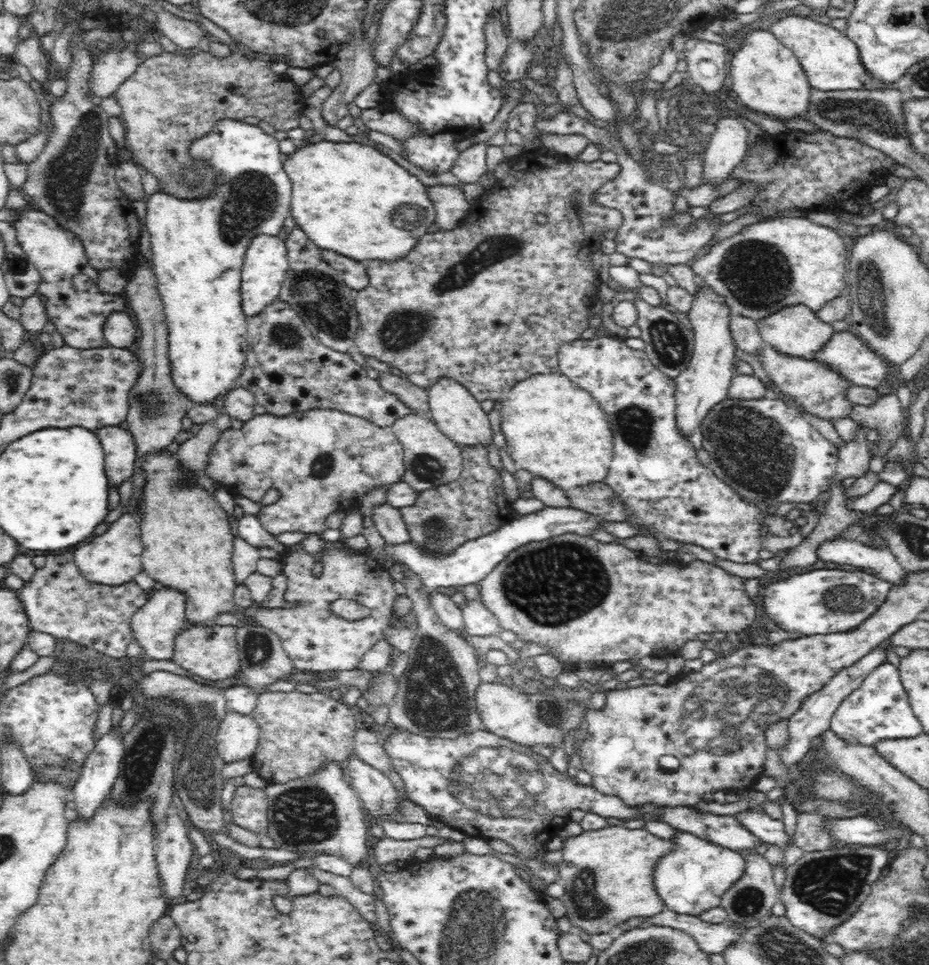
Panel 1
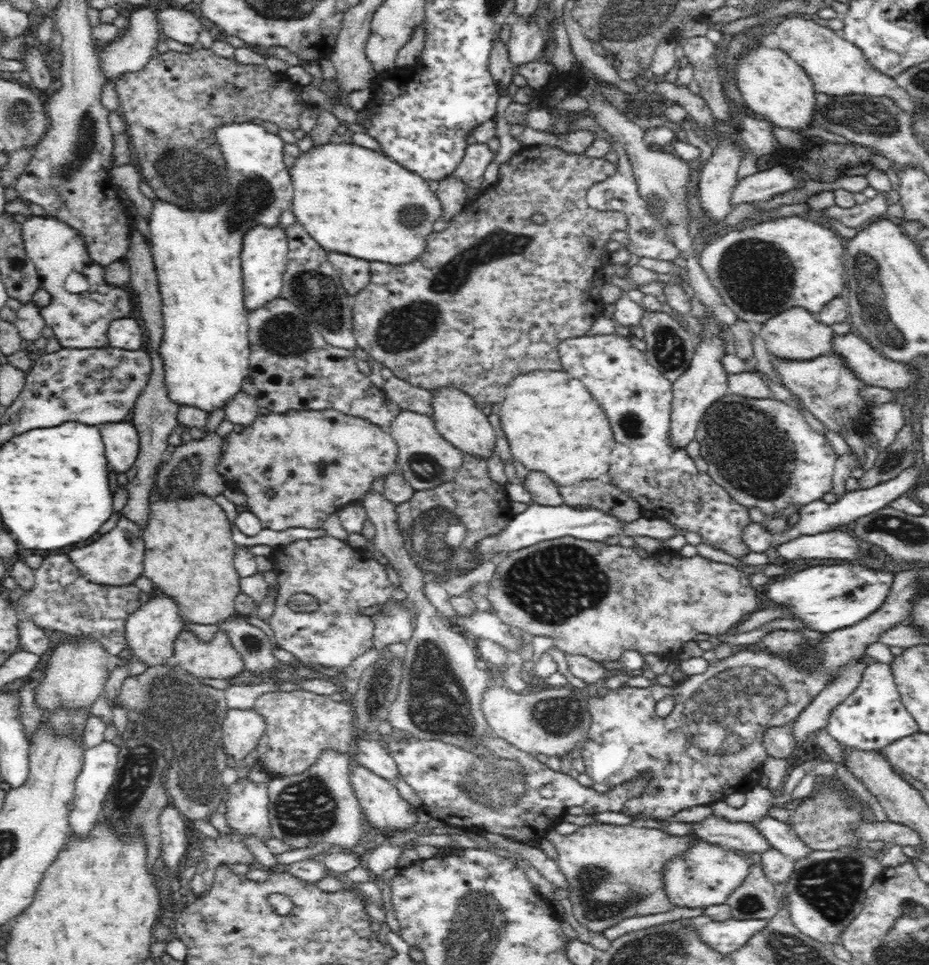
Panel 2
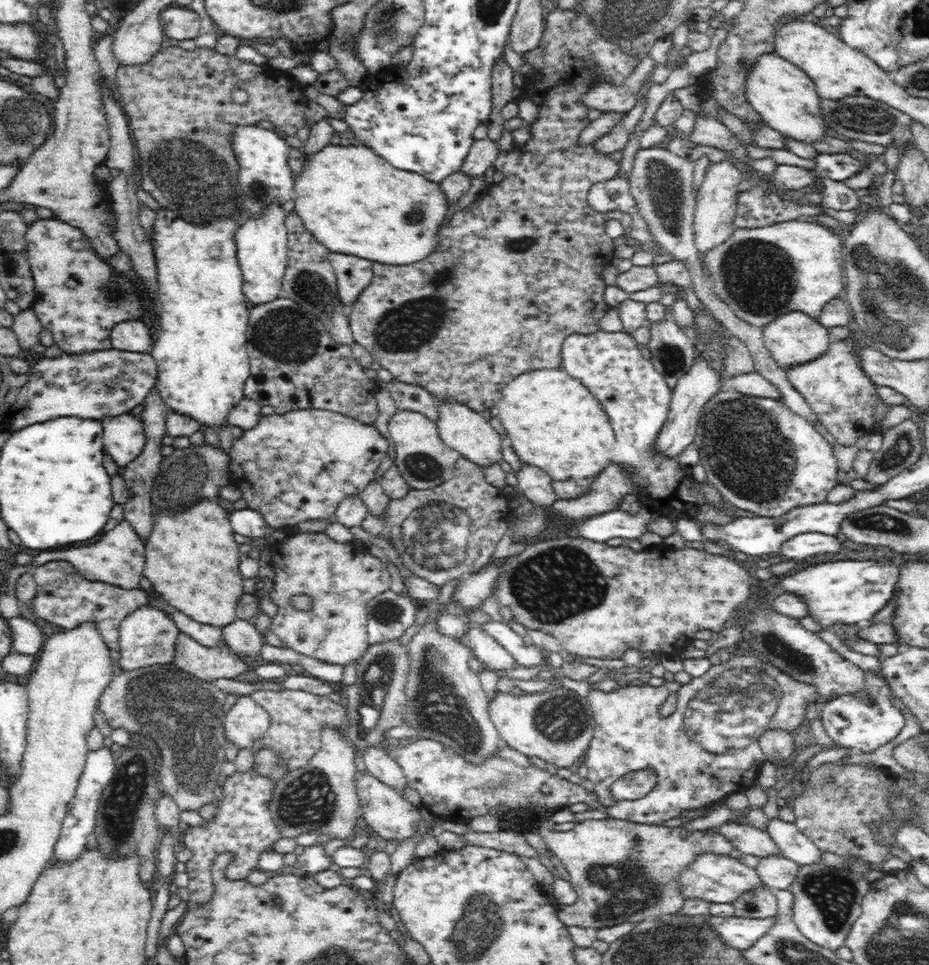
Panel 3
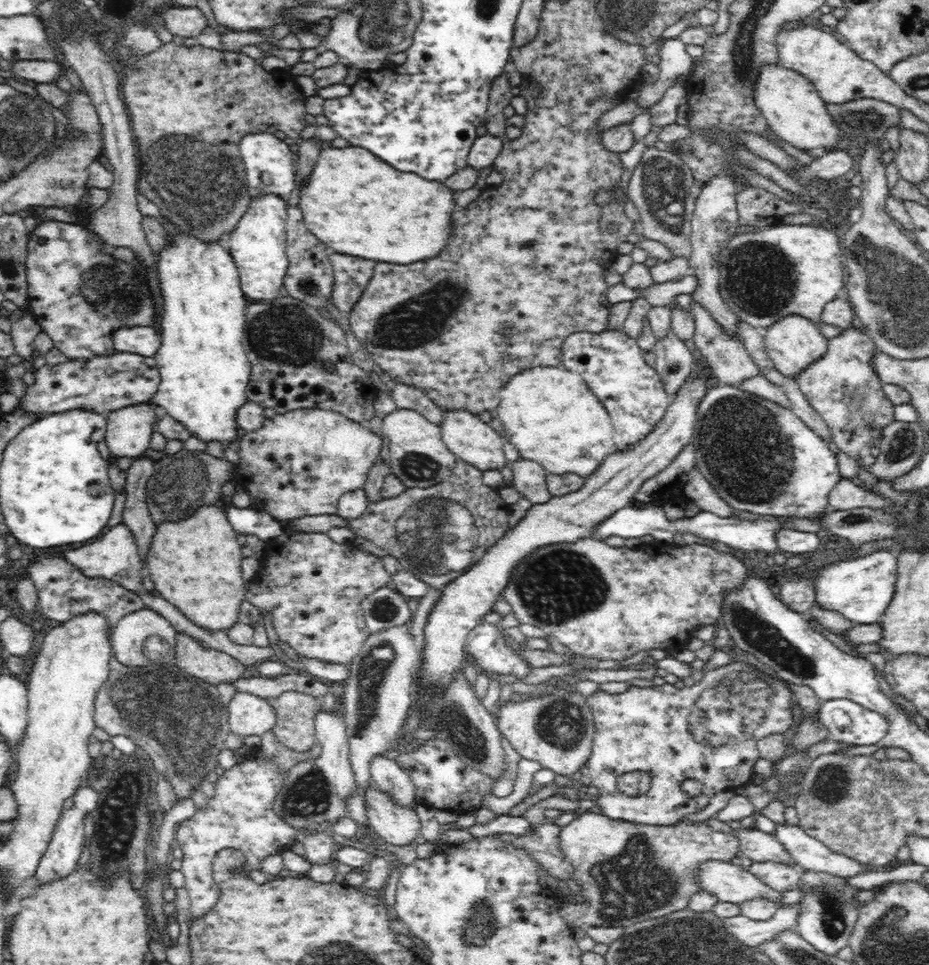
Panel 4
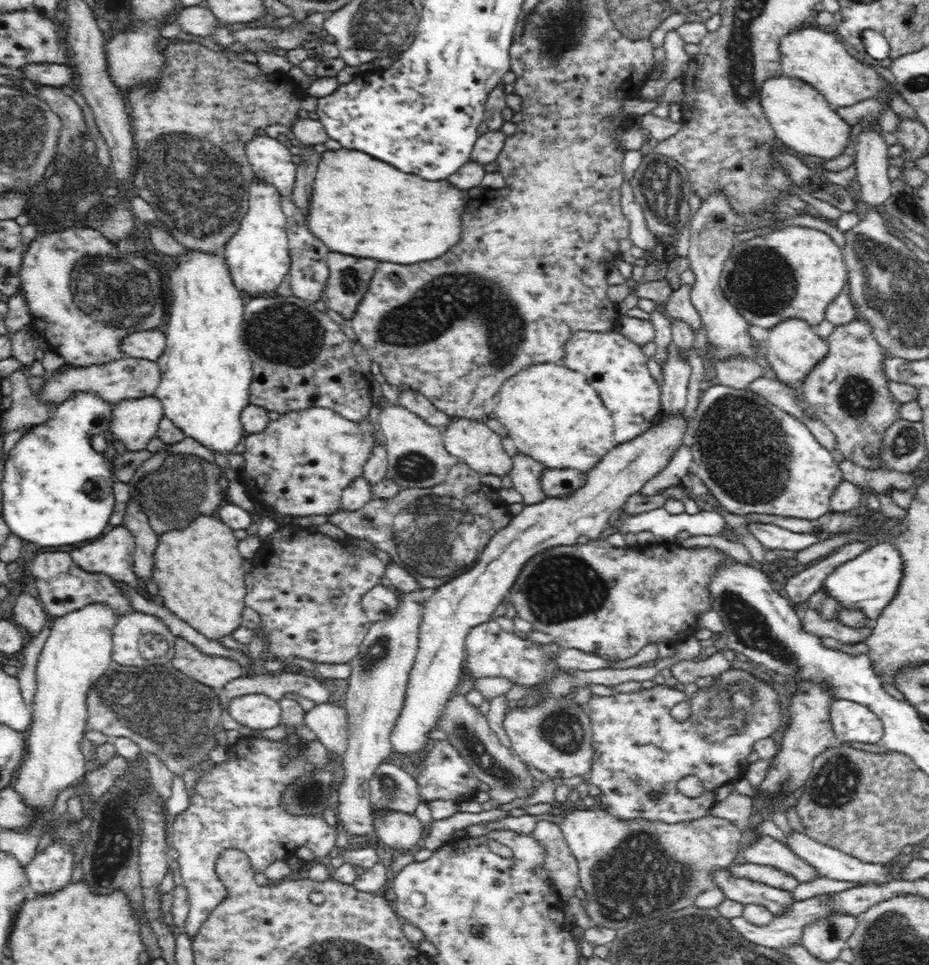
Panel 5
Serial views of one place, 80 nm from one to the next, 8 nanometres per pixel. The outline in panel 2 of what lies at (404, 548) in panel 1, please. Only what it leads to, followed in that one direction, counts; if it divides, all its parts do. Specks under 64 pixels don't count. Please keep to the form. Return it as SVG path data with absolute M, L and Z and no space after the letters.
M531 502L520 514L515 514L500 536L490 536L480 542L480 554L484 561L494 558L498 552L508 555L516 550L538 544L538 542L572 536L582 540L605 541L608 538L624 534L628 523L616 519L613 514L606 514L595 508L576 509L566 504L548 506Z

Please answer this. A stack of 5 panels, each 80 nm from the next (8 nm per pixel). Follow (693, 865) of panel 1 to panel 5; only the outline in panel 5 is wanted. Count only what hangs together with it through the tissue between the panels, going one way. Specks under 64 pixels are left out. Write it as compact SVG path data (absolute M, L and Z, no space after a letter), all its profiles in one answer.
M716 868L711 872L712 883L717 884L731 901L743 905L760 905L773 917L779 917L796 902L791 891L780 890L753 879L738 878L728 868Z

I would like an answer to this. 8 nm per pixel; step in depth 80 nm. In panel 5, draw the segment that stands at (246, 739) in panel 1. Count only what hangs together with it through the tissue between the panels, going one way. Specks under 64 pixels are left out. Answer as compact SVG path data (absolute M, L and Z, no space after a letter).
M245 694L230 701L229 714L236 724L254 728L254 731L276 728L281 724L282 709L278 700L268 694Z

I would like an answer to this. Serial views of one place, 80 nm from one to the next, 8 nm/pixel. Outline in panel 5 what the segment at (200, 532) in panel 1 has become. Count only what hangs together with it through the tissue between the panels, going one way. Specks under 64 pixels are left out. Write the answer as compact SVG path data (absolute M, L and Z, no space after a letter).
M216 512L214 515L202 515L196 518L184 530L172 530L158 538L152 574L159 584L159 595L164 599L163 605L204 637L213 641L232 636L241 626L241 612L246 607L245 559L238 551L238 541L234 537L234 532L226 523L221 522Z

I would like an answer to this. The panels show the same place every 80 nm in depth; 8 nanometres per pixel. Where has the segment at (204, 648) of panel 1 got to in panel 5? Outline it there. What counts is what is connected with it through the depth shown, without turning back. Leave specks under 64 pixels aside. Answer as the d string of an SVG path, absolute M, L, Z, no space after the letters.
M181 636L174 638L174 651L174 658L169 663L171 667L215 690L245 675L238 662L220 656L207 656Z

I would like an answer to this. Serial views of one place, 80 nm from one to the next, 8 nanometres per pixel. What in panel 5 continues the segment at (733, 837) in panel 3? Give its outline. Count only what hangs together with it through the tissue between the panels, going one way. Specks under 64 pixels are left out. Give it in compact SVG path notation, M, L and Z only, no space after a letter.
M760 836L752 846L746 848L744 856L748 858L748 863L770 865L786 874L794 875L799 884L826 877L802 860L789 846L771 836Z

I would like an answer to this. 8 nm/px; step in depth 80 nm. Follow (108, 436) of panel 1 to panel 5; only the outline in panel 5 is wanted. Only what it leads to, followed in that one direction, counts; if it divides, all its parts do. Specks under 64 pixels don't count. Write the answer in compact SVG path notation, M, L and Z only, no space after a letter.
M155 395L142 396L142 398L126 398L126 400L121 400L114 405L109 429L117 440L124 442L128 452L144 450L146 444L157 436L159 422L164 417L163 404Z

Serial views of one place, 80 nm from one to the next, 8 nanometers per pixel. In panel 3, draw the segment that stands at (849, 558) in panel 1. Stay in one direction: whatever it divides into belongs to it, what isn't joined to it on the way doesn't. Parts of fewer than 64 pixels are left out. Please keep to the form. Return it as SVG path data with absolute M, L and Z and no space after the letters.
M804 532L786 539L779 555L785 559L799 561L816 554L836 554L842 552L842 538L827 536L818 532Z

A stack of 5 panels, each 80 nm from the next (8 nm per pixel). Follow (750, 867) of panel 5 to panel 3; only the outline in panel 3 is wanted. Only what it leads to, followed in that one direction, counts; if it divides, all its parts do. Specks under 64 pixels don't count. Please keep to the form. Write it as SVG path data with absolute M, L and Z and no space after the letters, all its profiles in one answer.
M778 855L761 858L754 870L765 886L779 893L789 890L800 866L789 858Z

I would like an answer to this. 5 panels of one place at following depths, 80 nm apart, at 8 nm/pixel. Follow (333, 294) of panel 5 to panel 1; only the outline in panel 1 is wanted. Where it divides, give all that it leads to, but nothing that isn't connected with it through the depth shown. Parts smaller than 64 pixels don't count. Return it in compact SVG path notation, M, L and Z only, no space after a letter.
M322 250L322 258L339 272L339 278L348 288L357 292L368 286L369 278L364 262L328 250Z

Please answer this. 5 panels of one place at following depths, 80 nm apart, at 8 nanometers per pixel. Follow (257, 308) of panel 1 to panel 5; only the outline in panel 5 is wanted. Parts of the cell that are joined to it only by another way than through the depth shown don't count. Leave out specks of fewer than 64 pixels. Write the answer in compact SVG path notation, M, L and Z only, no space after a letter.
M265 181L252 182L249 186L249 209L222 251L234 284L249 296L264 297L277 293L276 285L285 278L291 267L286 217L282 211L281 198L278 190Z

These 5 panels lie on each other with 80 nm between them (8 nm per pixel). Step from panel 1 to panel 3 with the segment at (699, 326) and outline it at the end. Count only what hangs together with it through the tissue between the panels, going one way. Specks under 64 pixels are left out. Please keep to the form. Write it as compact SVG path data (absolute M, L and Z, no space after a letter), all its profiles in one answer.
M696 360L696 364L693 364L690 370L682 375L682 378L678 380L673 388L668 416L656 438L656 450L664 456L676 458L687 446L690 446L694 442L697 433L702 407L718 392L721 392L723 387L725 385L718 376L718 372L708 362Z

